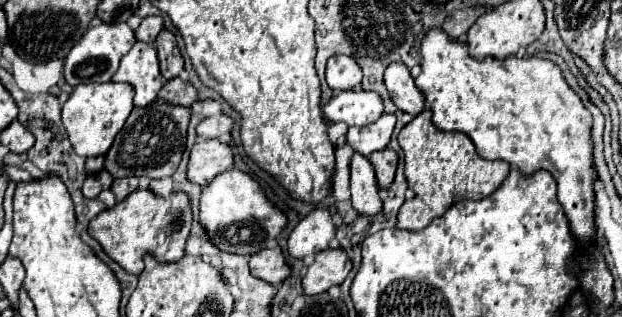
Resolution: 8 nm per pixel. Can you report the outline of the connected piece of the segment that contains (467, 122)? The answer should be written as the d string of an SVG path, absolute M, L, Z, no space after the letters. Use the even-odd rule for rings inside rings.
M429 28L421 40L421 74L415 78L415 84L425 94L427 108L433 112L433 124L447 132L465 132L473 140L479 156L489 160L505 160L525 174L531 174L539 168L549 170L557 180L557 198L569 218L575 238L583 246L591 244L591 236L595 238L595 166L591 156L593 144L589 136L591 114L581 104L581 98L571 90L555 62L537 56L507 56L503 60L487 56L477 60L469 56L467 42L451 38L443 28Z

